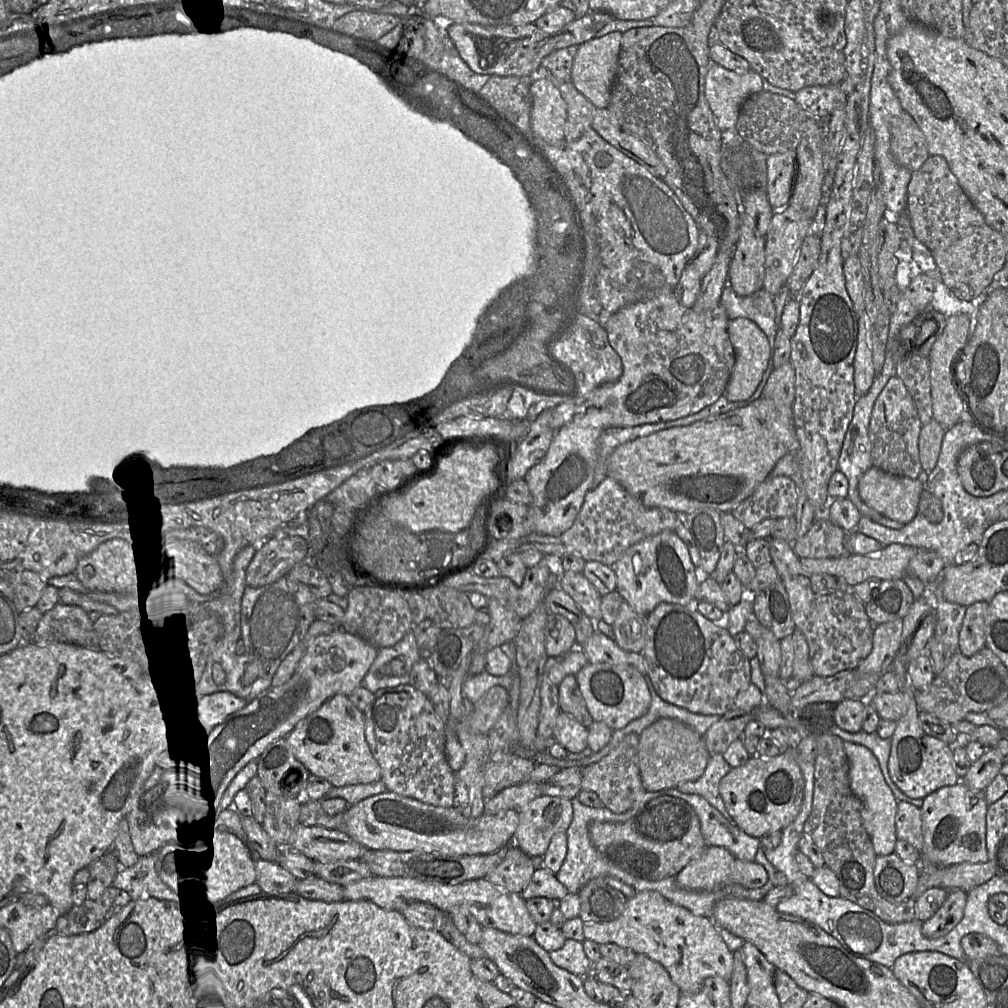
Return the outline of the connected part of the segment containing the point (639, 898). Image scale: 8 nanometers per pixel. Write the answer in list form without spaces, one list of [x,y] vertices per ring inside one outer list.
[[[653,891],[639,892],[627,900],[622,914],[607,923],[585,923],[585,939],[597,944],[617,944],[661,964],[681,994],[694,994],[710,977],[730,981],[733,955],[711,918],[697,916]]]

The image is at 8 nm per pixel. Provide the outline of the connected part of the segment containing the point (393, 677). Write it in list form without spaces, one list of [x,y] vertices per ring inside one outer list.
[[[414,631],[408,632],[401,641],[392,647],[378,649],[378,654],[369,671],[362,681],[362,686],[375,694],[378,690],[387,687],[396,687],[410,683],[410,673],[415,663],[420,661]]]

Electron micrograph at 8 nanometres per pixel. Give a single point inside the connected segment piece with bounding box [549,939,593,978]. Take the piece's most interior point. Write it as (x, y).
(571, 957)

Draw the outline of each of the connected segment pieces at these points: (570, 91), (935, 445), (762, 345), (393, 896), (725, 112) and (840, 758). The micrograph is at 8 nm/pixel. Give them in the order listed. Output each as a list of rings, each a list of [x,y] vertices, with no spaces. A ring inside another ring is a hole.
[[[542,65],[532,73],[536,78],[548,78],[560,90],[567,104],[567,122],[565,127],[565,143],[578,140],[585,131],[592,127],[595,106],[584,97],[574,86],[572,81],[557,80]]]
[[[934,418],[923,425],[919,434],[919,458],[923,471],[930,473],[936,466],[946,430]]]
[[[744,318],[730,320],[728,335],[735,351],[735,364],[726,385],[724,396],[732,401],[746,401],[757,389],[770,360],[770,345],[764,332],[752,321]]]
[[[370,876],[362,880],[350,883],[344,887],[343,900],[369,900],[377,906],[386,910],[401,910],[406,905],[414,902],[425,902],[442,910],[446,914],[452,912],[470,912],[483,928],[495,928],[508,934],[532,936],[537,927],[537,923],[531,917],[526,900],[520,894],[505,892],[493,885],[486,878],[468,880],[456,885],[423,882],[410,877],[380,877]]]
[[[711,64],[705,77],[705,98],[721,134],[735,131],[740,107],[750,95],[763,90],[763,78],[755,71],[736,73]]]
[[[832,733],[816,734],[816,740],[818,755],[815,761],[813,807],[804,825],[804,833],[812,838],[821,850],[826,866],[837,876],[842,898],[870,910],[886,923],[896,924],[916,919],[914,899],[891,903],[876,890],[874,866],[878,856],[863,825],[862,803],[850,786],[850,763],[844,741]]]

